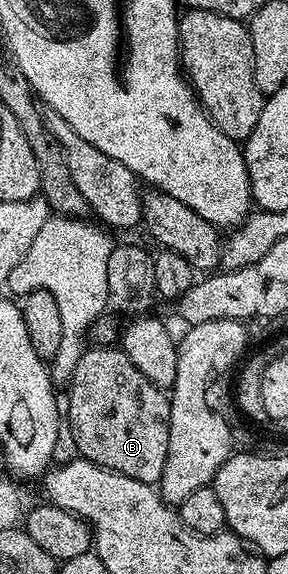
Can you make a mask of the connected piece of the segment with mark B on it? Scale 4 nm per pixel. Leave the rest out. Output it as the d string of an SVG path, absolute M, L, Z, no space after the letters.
M116 345L89 346L74 368L74 377L66 392L70 399L66 424L77 442L79 458L104 467L107 471L134 477L134 481L159 484L162 469L166 469L166 453L170 445L168 422L172 405L169 396L158 385L154 385L146 373L141 373L135 367L134 361L130 361L123 349Z

